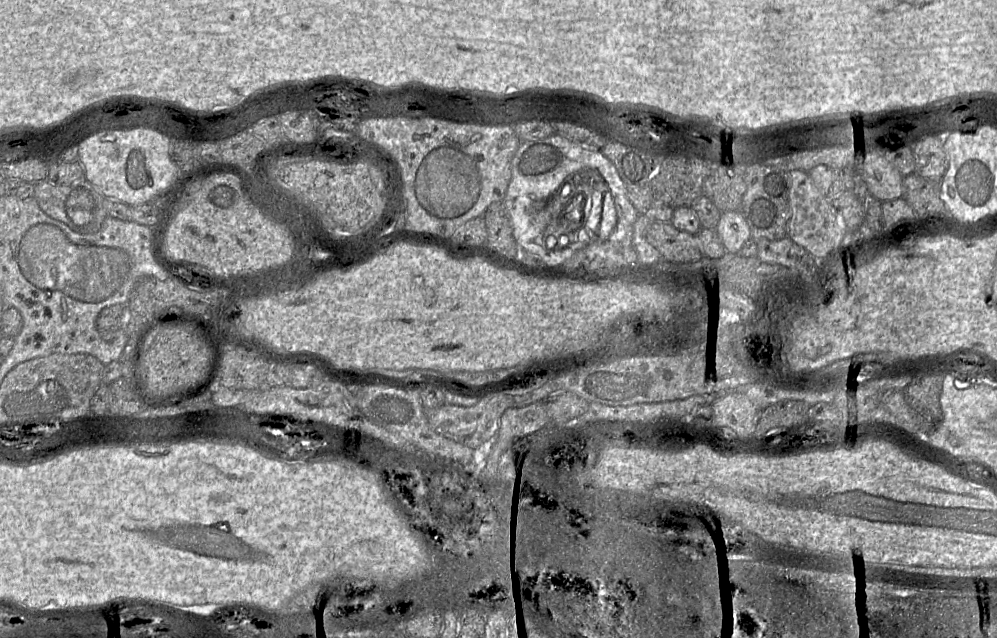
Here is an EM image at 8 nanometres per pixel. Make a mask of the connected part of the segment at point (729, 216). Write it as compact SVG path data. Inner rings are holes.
M739 211L721 212L715 231L723 242L727 253L738 254L751 237L750 227Z

